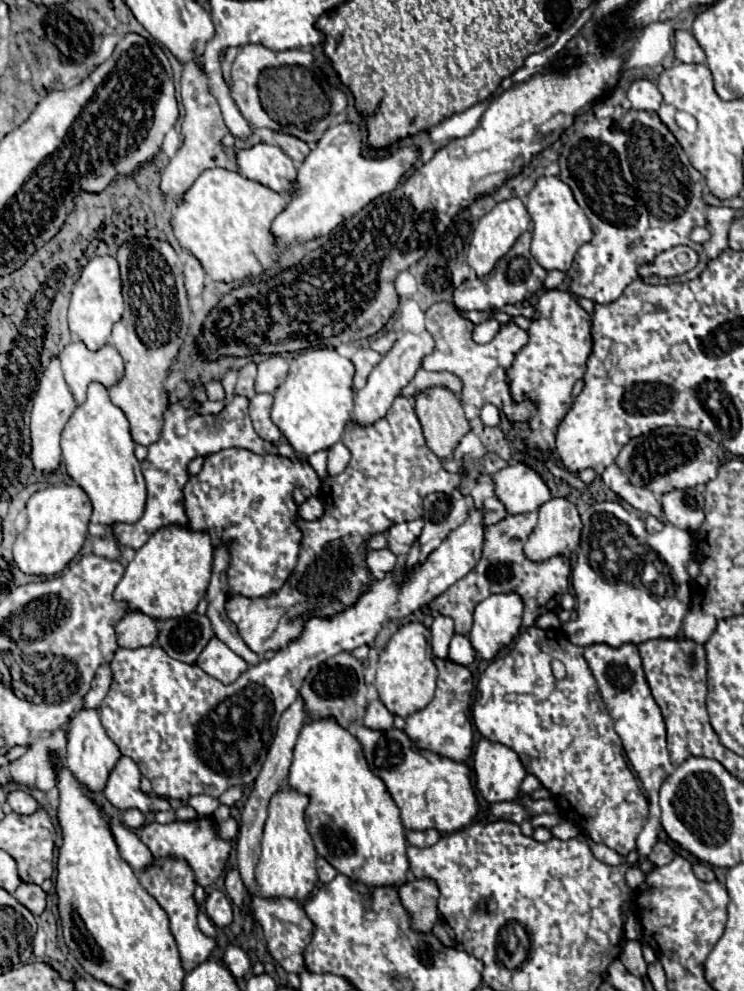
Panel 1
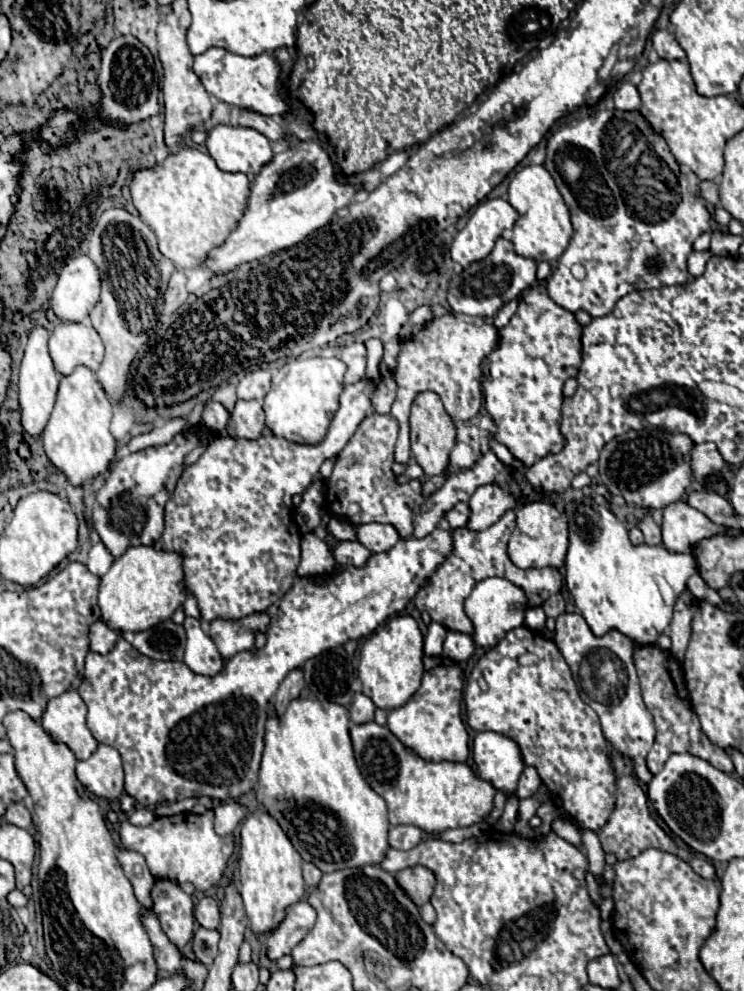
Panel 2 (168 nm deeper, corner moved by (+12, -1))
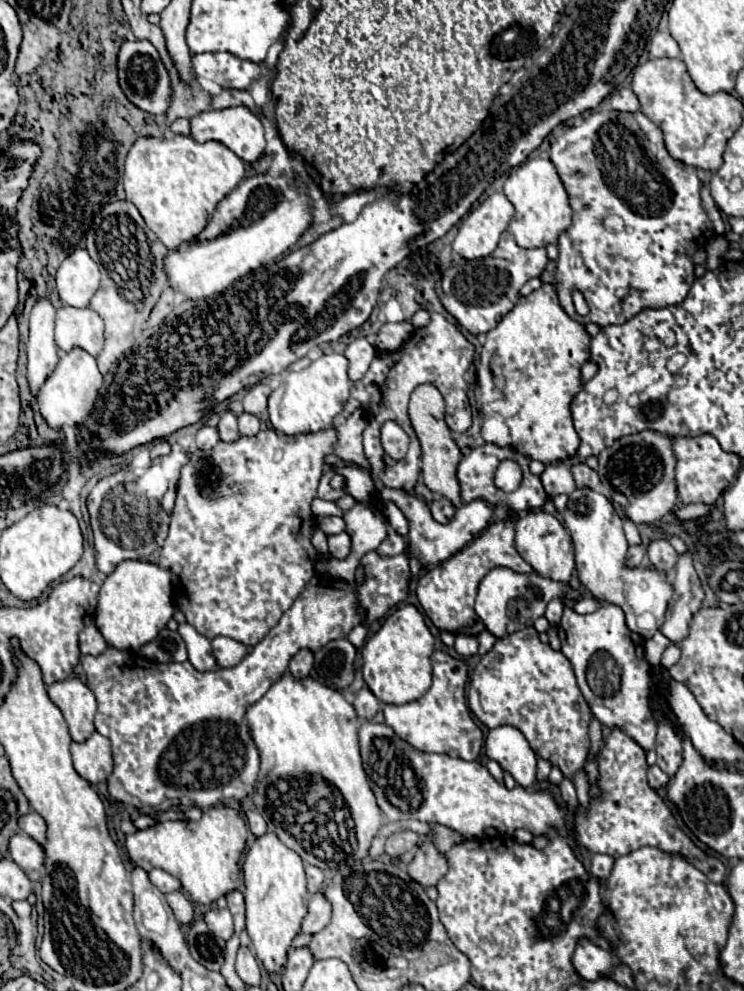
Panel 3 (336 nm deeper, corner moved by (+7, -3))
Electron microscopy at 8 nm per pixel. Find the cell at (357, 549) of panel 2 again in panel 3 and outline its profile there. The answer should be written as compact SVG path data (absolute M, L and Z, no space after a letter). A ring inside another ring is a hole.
M346 533L328 535L328 547L330 547L330 555L332 557L346 559L346 555L350 553L350 537Z

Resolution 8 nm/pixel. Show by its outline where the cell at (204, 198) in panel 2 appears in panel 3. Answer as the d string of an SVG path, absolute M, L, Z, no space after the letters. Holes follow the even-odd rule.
M172 135L172 137L138 137L130 147L126 161L124 161L124 191L126 199L136 205L140 215L144 217L146 225L158 235L158 239L172 251L182 241L194 239L202 227L206 227L206 219L214 213L218 199L232 191L244 179L244 161L234 155L226 145L220 141L206 141L198 143L186 135Z

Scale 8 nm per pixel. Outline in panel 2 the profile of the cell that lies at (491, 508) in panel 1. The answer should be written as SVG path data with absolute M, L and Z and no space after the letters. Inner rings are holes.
M457 503L449 513L445 513L445 519L449 521L451 529L465 527L469 523L469 517L471 517L471 509L467 503Z

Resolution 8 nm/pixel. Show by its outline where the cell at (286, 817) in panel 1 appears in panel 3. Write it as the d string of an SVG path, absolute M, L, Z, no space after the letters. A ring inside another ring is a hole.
M274 833L256 839L244 859L244 897L246 897L246 931L252 941L256 959L268 973L282 973L288 949L300 933L310 893L306 891L304 865L298 853L290 851Z

